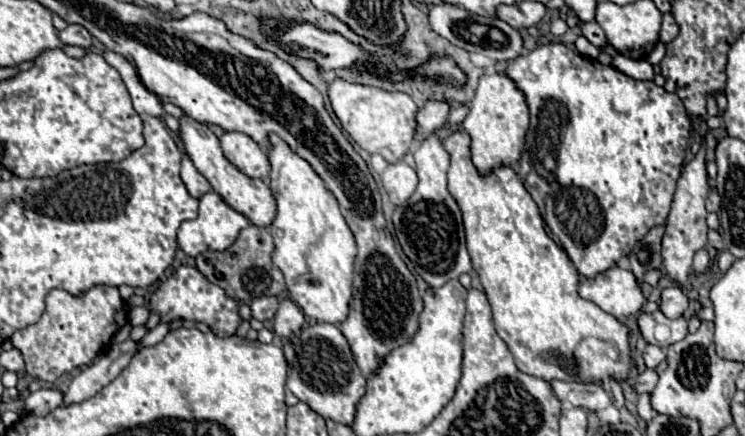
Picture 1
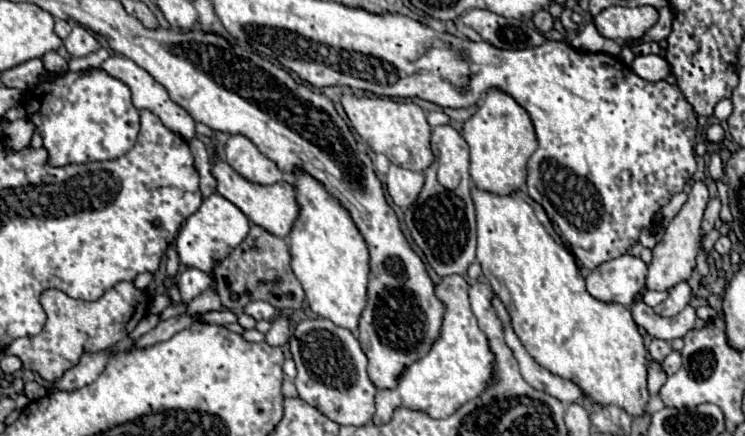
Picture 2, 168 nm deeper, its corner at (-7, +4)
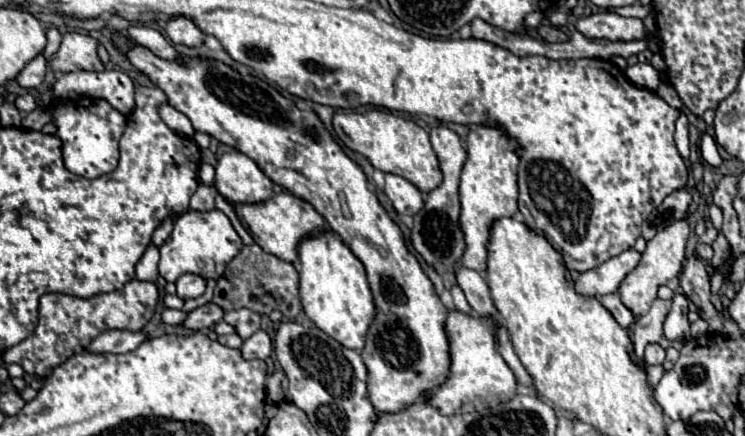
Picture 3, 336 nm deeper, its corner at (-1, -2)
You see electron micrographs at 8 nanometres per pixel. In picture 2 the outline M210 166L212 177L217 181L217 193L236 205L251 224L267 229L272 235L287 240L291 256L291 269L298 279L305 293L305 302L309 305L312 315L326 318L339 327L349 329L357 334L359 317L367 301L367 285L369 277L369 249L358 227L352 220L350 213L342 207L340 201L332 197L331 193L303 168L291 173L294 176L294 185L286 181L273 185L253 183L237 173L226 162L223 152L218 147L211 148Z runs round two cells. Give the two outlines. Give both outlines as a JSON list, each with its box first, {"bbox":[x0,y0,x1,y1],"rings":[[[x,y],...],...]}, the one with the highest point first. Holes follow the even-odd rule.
[{"bbox":[210,146,299,238],"rings":[[[216,146],[211,148],[210,166],[212,177],[217,181],[217,193],[236,205],[248,217],[251,224],[267,229],[272,235],[287,238],[299,212],[293,185],[286,181],[273,183],[273,185],[260,185],[248,181],[226,162],[223,152]]]},{"bbox":[287,168,369,334],"rings":[[[303,168],[291,173],[298,205],[298,217],[292,224],[287,244],[291,269],[305,293],[312,315],[326,318],[357,334],[359,317],[367,301],[369,249],[350,213],[340,201]]]}]

